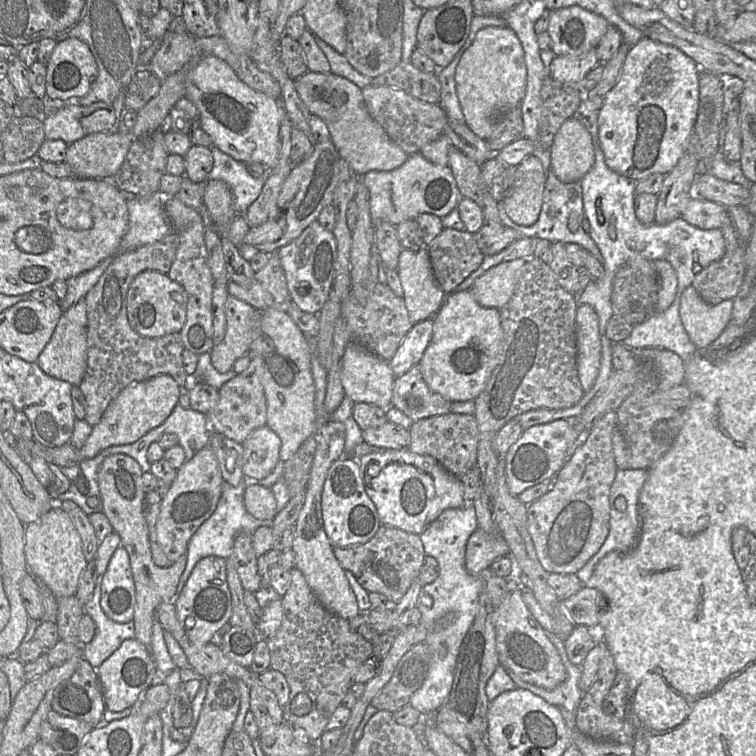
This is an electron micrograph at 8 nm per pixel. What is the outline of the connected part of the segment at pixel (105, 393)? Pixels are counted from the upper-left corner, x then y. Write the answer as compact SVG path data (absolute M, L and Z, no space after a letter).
M172 231L153 244L117 255L98 282L84 297L87 313L87 369L78 387L85 399L84 420L92 427L98 424L110 402L132 382L144 381L160 374L167 374L177 382L179 387L185 386L186 372L182 361L182 352L185 348L180 334L171 333L156 338L142 337L130 326L127 317L127 293L133 279L145 270L155 270L168 274L175 259L179 242L178 235Z

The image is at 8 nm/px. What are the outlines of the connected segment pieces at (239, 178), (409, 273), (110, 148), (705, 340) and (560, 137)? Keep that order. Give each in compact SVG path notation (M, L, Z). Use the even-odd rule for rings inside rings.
M214 145L210 147L210 150L213 157L213 168L207 180L225 182L231 189L236 213L245 214L261 193L267 176L254 178L242 162L235 160Z
M426 247L402 249L397 272L404 291L403 300L413 324L433 319L447 295L437 284Z
M118 131L85 135L68 145L64 162L70 165L77 178L112 179L123 163L132 139L131 133Z
M693 286L684 289L680 298L679 316L691 342L698 350L708 348L729 326L733 300L707 304Z
M574 116L566 119L550 147L550 169L563 183L579 182L594 164L592 137Z

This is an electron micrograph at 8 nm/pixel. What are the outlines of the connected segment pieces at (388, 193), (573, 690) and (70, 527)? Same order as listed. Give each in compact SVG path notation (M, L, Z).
M420 152L410 154L407 160L394 170L365 173L362 176L362 182L369 191L370 215L374 225L384 221L396 226L405 220L414 220L422 213L433 214L442 218L457 208L460 200L458 187L448 165L436 165L422 156Z
M547 633L547 635L560 655L561 661L567 672L567 677L553 689L545 689L520 678L519 680L528 684L528 688L532 689L534 694L540 696L548 703L576 713L578 705L584 695L584 692L579 687L582 673L581 667L573 664L568 659L564 646L565 638L561 638L554 633Z
M60 504L25 526L25 557L29 573L40 578L57 599L76 594L88 562L83 553L81 537Z

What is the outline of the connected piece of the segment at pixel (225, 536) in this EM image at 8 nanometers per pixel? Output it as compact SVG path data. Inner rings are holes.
M244 478L237 486L224 484L222 494L215 511L191 537L186 551L187 562L185 569L180 577L176 593L174 595L175 601L182 591L195 564L199 560L207 556L217 556L228 559L233 551L234 539L239 532L253 533L260 526L271 525L271 522L264 522L263 520L256 519L245 508L244 492L248 483L249 479Z

